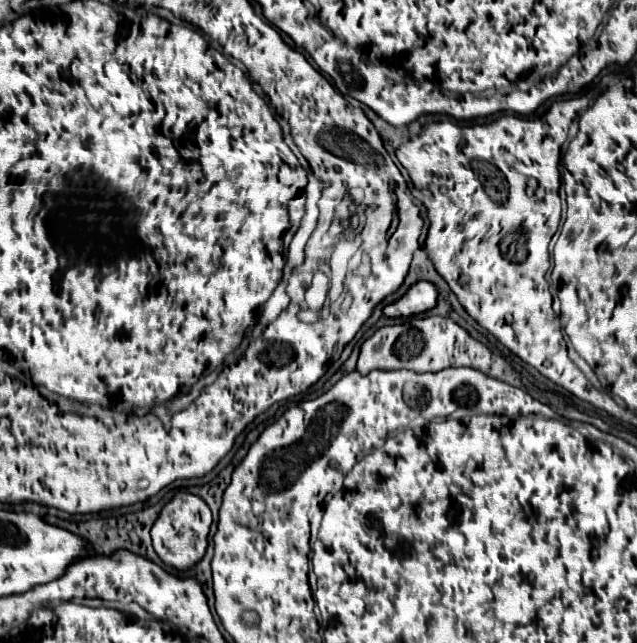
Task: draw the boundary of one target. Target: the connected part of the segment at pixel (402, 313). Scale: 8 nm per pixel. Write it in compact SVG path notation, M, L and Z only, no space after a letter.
M417 281L409 287L409 291L401 299L387 305L383 313L387 317L407 317L415 313L425 313L435 305L435 301L437 301L435 285L429 281Z

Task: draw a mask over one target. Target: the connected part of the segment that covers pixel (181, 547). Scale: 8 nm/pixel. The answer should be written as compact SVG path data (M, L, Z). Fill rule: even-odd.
M179 491L169 503L165 503L165 507L161 509L161 513L151 529L153 547L167 565L185 571L205 555L209 527L211 527L211 511L209 511L207 503L197 495Z

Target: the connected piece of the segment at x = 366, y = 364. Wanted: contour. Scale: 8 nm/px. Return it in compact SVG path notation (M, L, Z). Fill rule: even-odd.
M413 317L405 323L387 325L377 329L363 345L357 361L359 373L369 373L373 369L411 369L417 373L441 371L447 367L471 367L481 373L503 379L507 361L491 353L481 341L473 339L463 327L453 323L449 317Z

